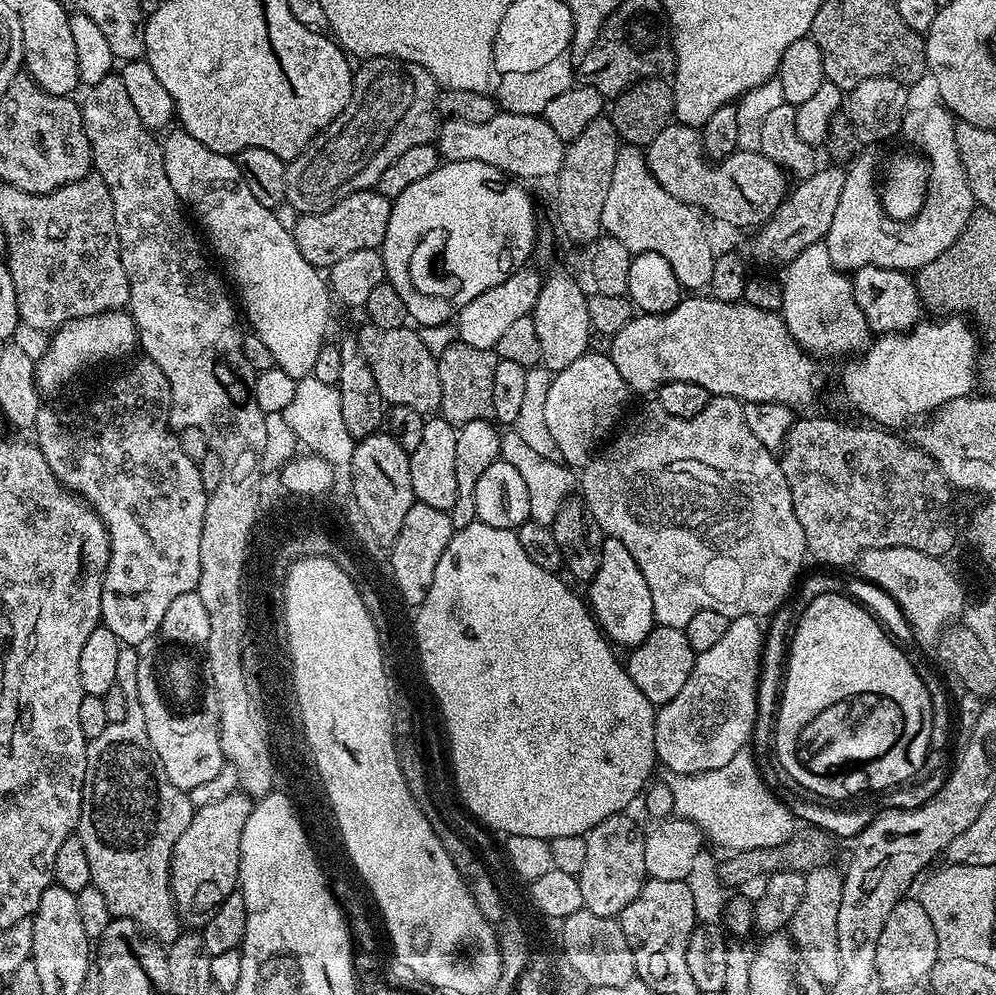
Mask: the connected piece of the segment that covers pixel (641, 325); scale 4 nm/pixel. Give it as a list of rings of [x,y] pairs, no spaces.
[[[704,294],[689,296],[668,313],[633,315],[632,320],[626,322],[616,336],[611,337],[612,361],[633,393],[655,393],[666,382],[698,382],[698,386],[705,388],[712,396],[729,396],[750,404],[778,402],[793,410],[799,410],[819,394],[824,384],[820,368],[812,364],[816,363],[813,357],[792,337],[779,312],[745,302],[722,302]]]

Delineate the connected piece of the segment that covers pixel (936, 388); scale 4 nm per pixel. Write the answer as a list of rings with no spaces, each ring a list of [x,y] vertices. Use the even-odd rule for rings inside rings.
[[[948,314],[937,320],[940,320],[937,324],[921,322],[905,333],[877,335],[863,352],[853,355],[845,363],[849,364],[840,372],[840,388],[854,411],[869,416],[873,425],[900,430],[903,424],[911,425],[927,417],[954,398],[973,395],[978,384],[977,333],[971,323],[965,322],[956,314]]]

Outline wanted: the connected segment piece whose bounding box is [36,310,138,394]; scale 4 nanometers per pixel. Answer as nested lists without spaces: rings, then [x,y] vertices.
[[[127,311],[103,312],[97,316],[87,316],[72,320],[51,333],[48,349],[36,360],[36,387],[41,393],[56,392],[83,364],[88,364],[92,356],[124,356],[137,351],[136,323]]]

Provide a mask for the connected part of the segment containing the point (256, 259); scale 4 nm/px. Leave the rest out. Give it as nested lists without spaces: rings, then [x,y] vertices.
[[[179,126],[173,127],[168,134],[162,140],[166,178],[170,178],[170,186],[174,186],[174,194],[181,205],[187,206],[190,212],[192,207],[192,212],[200,219],[217,258],[228,267],[228,272],[236,283],[235,295],[238,300],[240,295],[243,315],[245,312],[252,323],[251,331],[262,338],[262,343],[270,349],[270,354],[274,354],[277,368],[286,370],[286,374],[290,374],[296,381],[303,376],[311,376],[318,350],[326,343],[327,336],[324,335],[328,332],[330,289],[325,277],[310,262],[306,262],[306,258],[302,258],[291,231],[278,222],[273,209],[262,206],[262,202],[258,202],[258,198],[250,194],[250,186],[246,186],[246,178],[242,178],[242,170],[238,170],[233,157],[218,154],[210,150],[210,146],[202,146],[202,142],[194,138],[194,134],[185,132]]]

